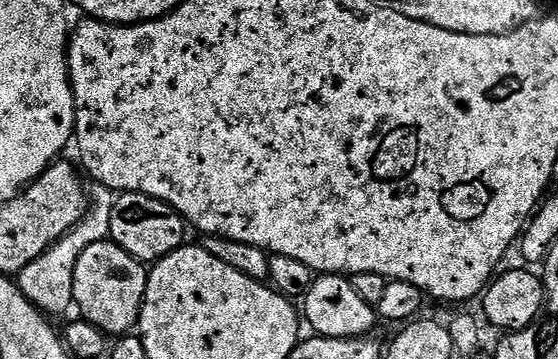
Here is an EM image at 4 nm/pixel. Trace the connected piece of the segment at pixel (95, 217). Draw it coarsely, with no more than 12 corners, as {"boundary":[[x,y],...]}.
{"boundary":[[89,191],[85,217],[17,275],[43,313],[71,309],[87,247],[109,237],[114,192]]}

